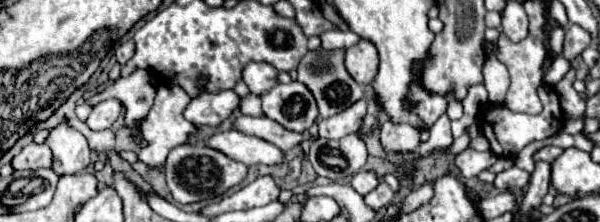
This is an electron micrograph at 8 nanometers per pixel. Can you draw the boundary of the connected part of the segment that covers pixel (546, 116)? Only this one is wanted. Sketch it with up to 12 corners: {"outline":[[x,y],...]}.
{"outline":[[551,85],[539,87],[543,111],[485,109],[481,131],[497,157],[561,131],[563,111]]}

